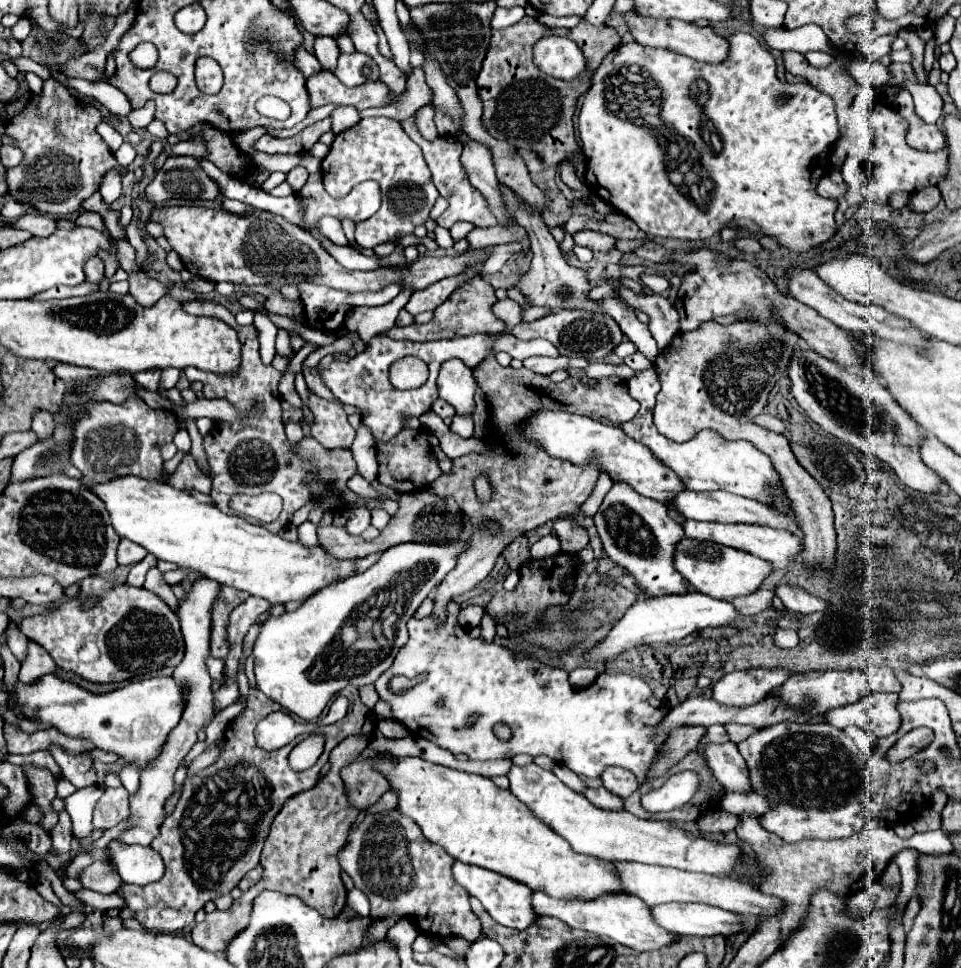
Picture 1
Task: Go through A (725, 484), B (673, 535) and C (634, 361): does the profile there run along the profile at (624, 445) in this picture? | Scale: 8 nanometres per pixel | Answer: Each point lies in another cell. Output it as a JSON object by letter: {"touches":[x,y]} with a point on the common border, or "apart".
{"A":{"touches":[653,454]},"B":{"touches":[640,494]},"C":"apart"}

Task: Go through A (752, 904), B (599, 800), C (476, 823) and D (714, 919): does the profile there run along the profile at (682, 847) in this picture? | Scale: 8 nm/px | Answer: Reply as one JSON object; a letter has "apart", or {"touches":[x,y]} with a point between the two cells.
{"A":{"touches":[670,867]},"B":{"touches":[601,807]},"C":{"touches":[552,829]},"D":"apart"}

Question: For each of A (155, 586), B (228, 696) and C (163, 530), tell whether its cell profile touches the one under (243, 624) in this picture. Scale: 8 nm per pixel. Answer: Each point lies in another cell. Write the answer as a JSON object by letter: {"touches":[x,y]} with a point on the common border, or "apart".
{"A":"apart","B":{"touches":[231,677]},"C":{"touches":[261,597]}}

